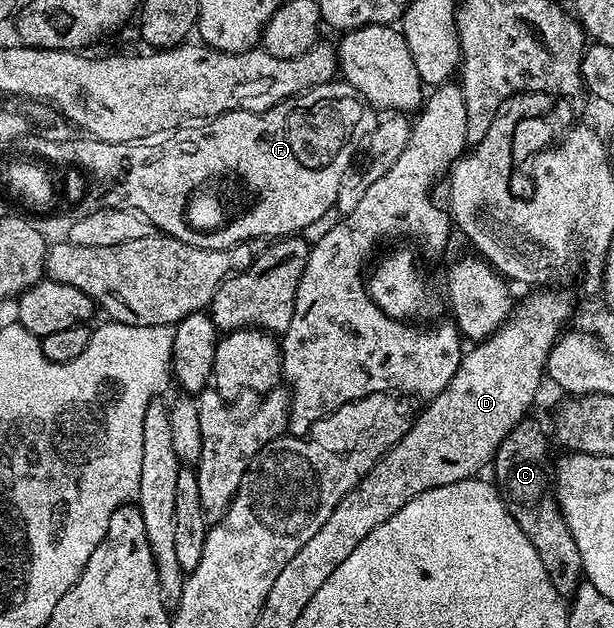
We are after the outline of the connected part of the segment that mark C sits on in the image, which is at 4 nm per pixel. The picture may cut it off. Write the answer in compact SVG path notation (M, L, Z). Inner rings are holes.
M530 417L523 419L512 429L512 433L508 433L508 437L504 437L492 460L492 482L508 513L512 513L512 521L524 529L524 537L528 537L536 553L540 553L540 561L548 573L548 581L552 581L552 589L563 597L573 597L584 582L580 549L576 549L576 541L572 541L572 529L568 529L558 507L558 498L554 496L551 440L548 435L546 440L541 425L532 420Z

